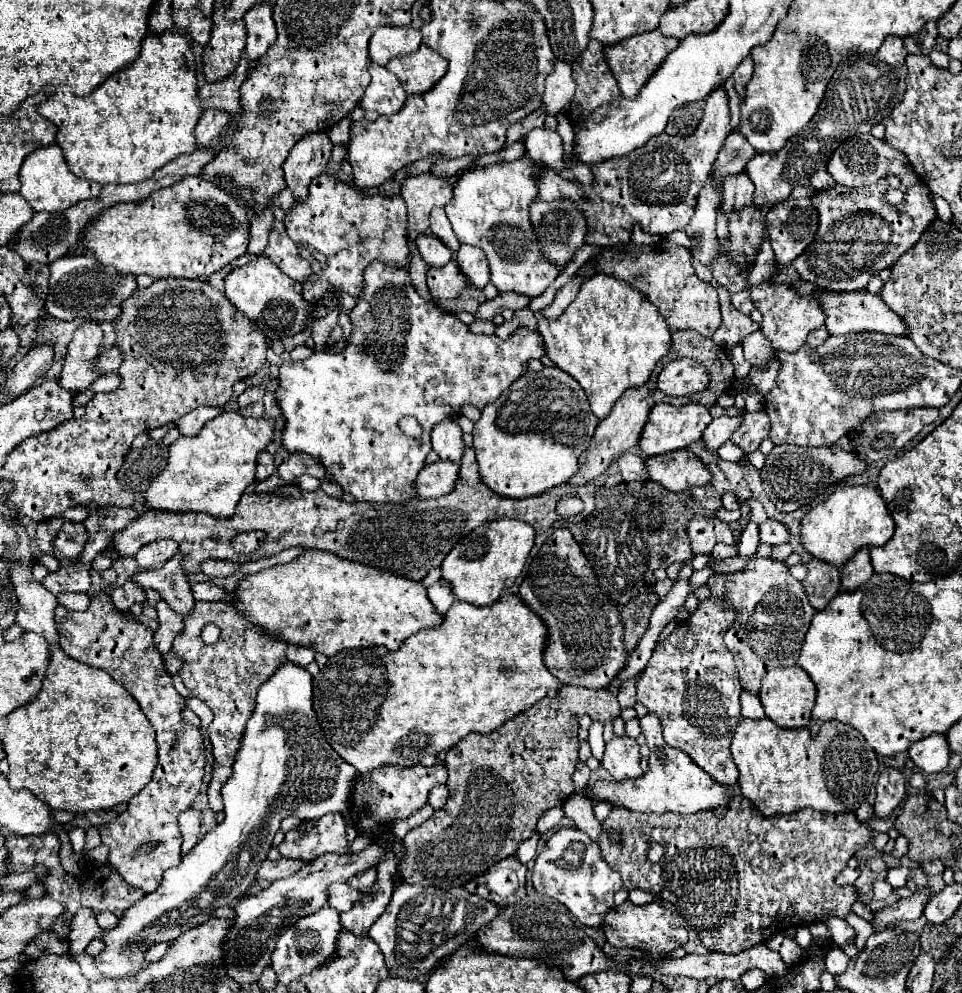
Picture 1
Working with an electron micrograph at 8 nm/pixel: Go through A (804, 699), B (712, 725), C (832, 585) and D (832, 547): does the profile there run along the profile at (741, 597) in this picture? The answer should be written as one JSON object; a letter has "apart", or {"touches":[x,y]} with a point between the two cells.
{"A":{"touches":[773,668]},"B":{"touches":[724,640]},"C":{"touches":[807,598]},"D":"apart"}

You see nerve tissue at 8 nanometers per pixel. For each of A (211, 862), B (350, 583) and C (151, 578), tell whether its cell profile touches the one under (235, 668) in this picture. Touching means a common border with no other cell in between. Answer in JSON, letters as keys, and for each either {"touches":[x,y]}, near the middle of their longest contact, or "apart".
{"A":{"touches":[243,733]},"B":{"touches":[259,625]},"C":{"touches":[190,610]}}

